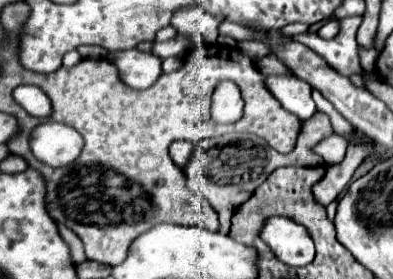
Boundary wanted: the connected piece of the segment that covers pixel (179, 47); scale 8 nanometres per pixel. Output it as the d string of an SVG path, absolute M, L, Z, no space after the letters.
M176 35L174 39L170 39L170 41L164 41L164 43L154 43L154 49L152 49L152 53L154 55L158 55L160 59L166 59L166 57L172 57L172 55L178 55L178 57L182 57L182 55L186 55L190 51L190 39L186 39L184 35Z

